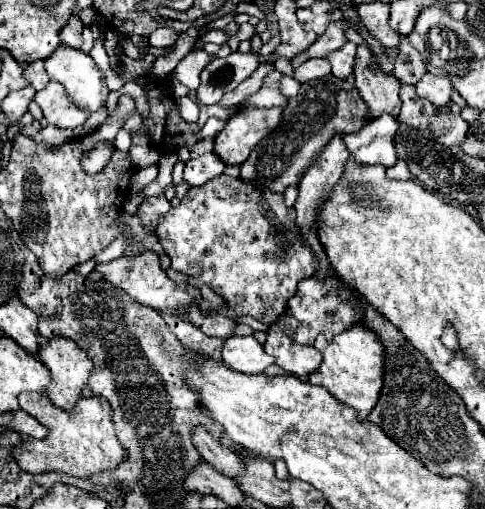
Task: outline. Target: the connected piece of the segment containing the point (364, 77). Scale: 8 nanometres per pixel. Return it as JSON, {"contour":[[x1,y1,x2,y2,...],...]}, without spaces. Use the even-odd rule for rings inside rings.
{"contour":[[359,46,357,48,357,58,355,58,355,86,361,94,361,98,367,102,367,112,377,118,381,116,383,112,391,114,391,116,399,116,399,110,401,110,401,98,399,98,399,80,395,76,385,76,381,70,373,72,369,68,371,64,371,50,367,46]]}

